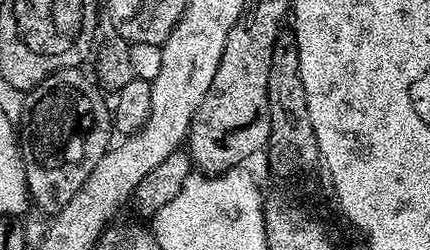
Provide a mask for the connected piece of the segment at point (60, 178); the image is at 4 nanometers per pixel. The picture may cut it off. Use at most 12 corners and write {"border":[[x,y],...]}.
{"border":[[48,76],[19,120],[25,184],[75,198],[114,131],[100,87]]}

